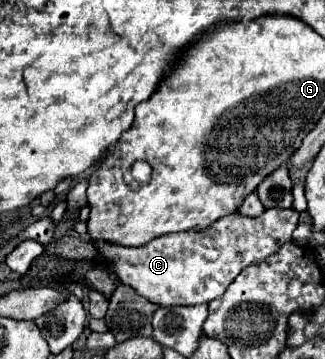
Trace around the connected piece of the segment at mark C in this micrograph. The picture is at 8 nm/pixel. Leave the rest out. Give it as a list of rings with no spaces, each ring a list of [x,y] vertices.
[[[269,208],[259,218],[247,218],[239,212],[219,218],[205,230],[187,230],[165,234],[139,248],[125,248],[97,240],[97,248],[113,266],[123,284],[135,288],[143,298],[159,306],[193,306],[209,304],[219,298],[237,274],[275,254],[297,228],[299,212],[293,208]]]

